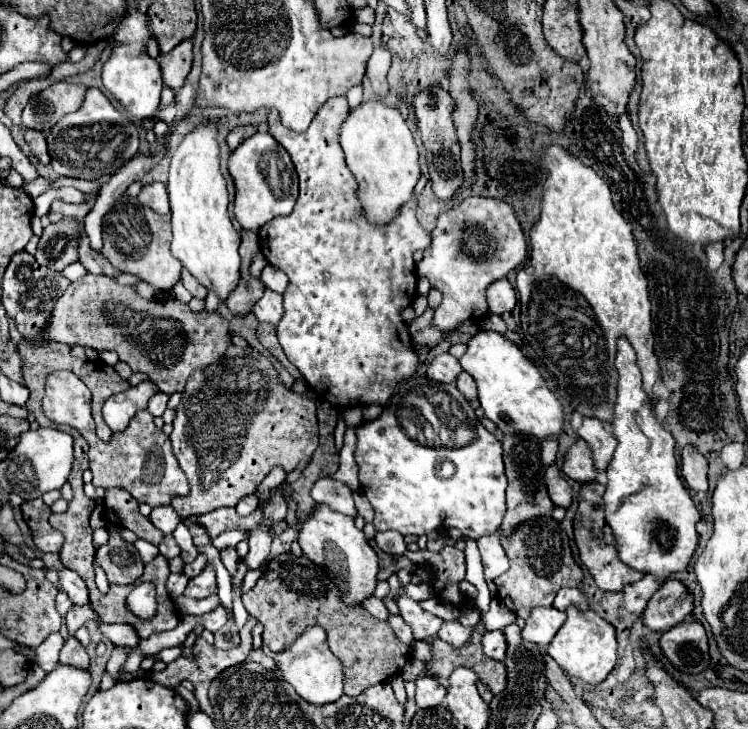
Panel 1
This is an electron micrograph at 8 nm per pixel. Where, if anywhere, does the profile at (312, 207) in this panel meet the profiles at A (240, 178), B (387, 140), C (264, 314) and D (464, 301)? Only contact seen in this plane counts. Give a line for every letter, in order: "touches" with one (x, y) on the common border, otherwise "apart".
A: touches (296, 174)
B: touches (357, 180)
C: touches (282, 311)
D: touches (431, 241)

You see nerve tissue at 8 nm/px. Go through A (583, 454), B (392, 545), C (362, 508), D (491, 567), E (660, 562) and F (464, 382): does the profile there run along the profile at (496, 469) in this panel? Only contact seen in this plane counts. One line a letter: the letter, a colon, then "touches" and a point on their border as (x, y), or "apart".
A: apart
B: touches (392, 529)
C: touches (369, 503)
D: touches (485, 535)
E: apart
F: touches (461, 392)

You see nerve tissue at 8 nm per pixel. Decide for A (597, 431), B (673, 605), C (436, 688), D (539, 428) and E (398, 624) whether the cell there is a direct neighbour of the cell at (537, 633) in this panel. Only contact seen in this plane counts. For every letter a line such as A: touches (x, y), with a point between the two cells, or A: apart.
A: apart
B: apart
C: apart
D: apart
E: apart

